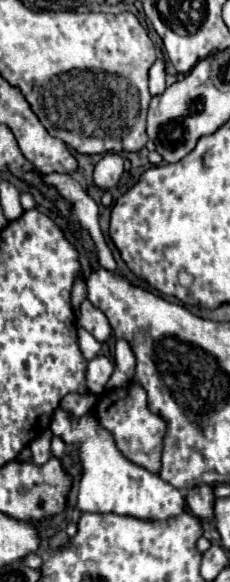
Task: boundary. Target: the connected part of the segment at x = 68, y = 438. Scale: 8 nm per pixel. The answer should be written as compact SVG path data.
M56 408L50 430L62 438L68 446L74 446L82 462L82 482L78 494L78 508L82 512L112 512L120 516L132 516L140 520L170 520L184 512L184 496L172 484L160 476L132 464L116 448L112 434L100 424L100 420L88 412L84 416L72 416L64 408Z

